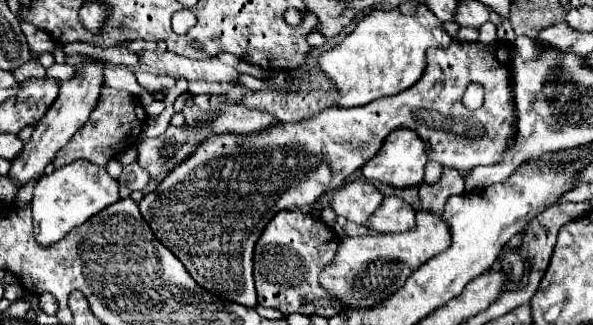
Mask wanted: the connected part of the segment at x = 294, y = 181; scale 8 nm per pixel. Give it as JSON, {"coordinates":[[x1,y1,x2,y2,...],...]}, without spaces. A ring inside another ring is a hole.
{"coordinates":[[451,42,451,46,445,50,445,48,433,48,433,50,427,50,427,70,423,72,423,78,411,86,411,90,405,90,403,94,397,94,395,98,381,98,379,102,369,102,367,106,359,106,359,108,337,108,337,106,331,106,331,108,325,108,321,114,309,118,309,120,301,120,301,122,293,122,293,124,279,124,279,126,271,126,271,130,263,130,263,134,215,134,211,138,207,138,193,156,189,156,185,162,181,162,179,166,175,166,175,170,171,170,171,174,157,186,155,192,143,196,143,200,139,202,139,210,143,214,143,218,147,220,147,224,151,226,151,230,155,232,157,240,161,244,165,244,185,266,187,270,191,272,193,280,203,286,205,290,225,298,225,300,231,300,231,302,239,302,243,306,257,306,257,294,255,294,255,286,253,286,253,252,255,252,255,242,259,240,259,234,263,232,263,226,267,226,267,222,271,222,271,218,279,212,279,210,291,210,291,208,301,208,305,204,311,204,315,202,317,198,321,198,325,192,329,190,335,190,339,188,353,172,357,172,367,160,371,160,379,148,383,146,387,134,391,134,391,130,397,130,397,128,409,128,409,130,415,130,415,134,419,134,419,138,425,142,427,146,427,156,429,160,435,160,439,162,443,168,457,168,457,170,463,170,463,172,469,172,471,168,479,166,479,164,497,164,505,150,509,146,513,146,513,116,511,116,511,70,509,70,509,64,511,64,511,48,507,44,501,44,501,42,495,42,491,46,487,44,481,44,481,42],[475,82,475,84,481,84,485,88,485,102,479,110,473,110,469,112,465,106,463,106,463,94,465,94,465,88]]}

